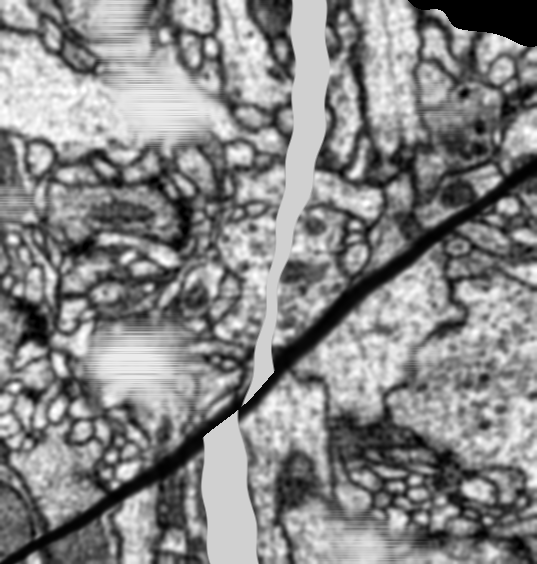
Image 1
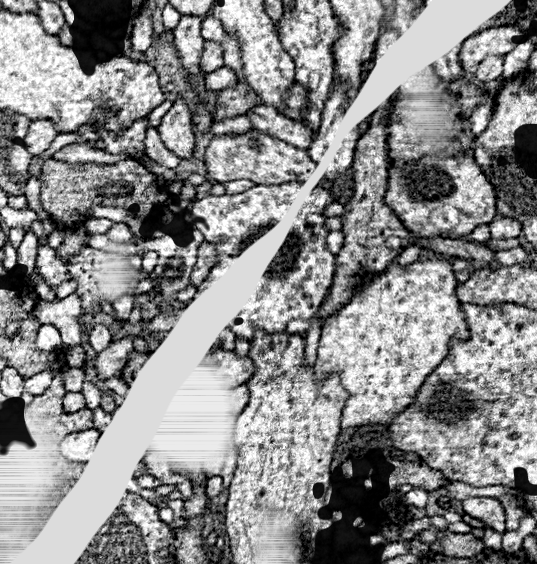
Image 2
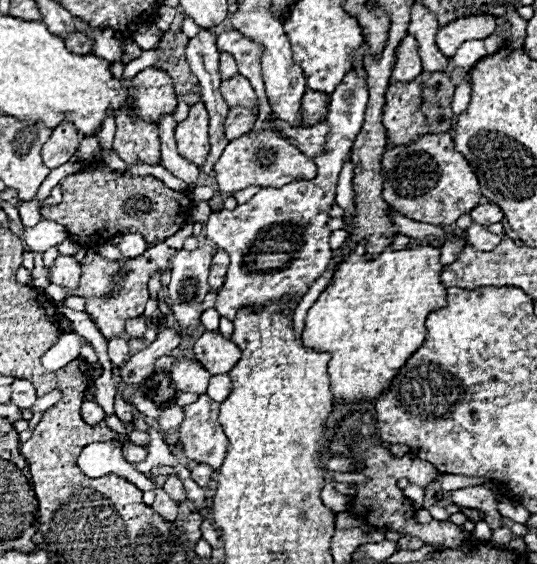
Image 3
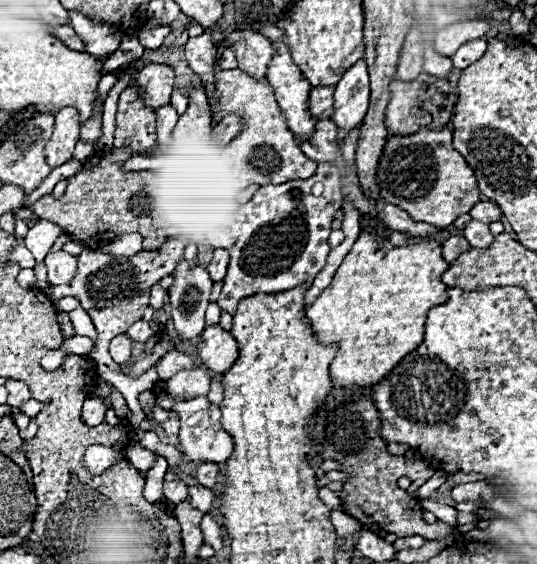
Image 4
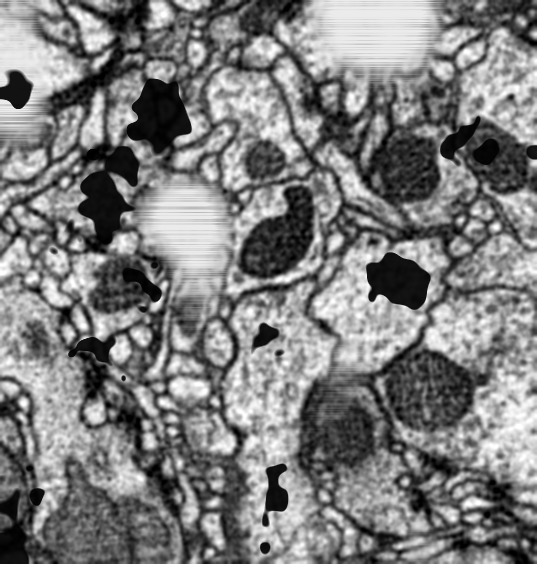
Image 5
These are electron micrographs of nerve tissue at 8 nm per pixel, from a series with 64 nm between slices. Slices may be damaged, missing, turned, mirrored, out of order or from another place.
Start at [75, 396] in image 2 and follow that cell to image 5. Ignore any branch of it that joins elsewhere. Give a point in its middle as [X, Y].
[96, 410]

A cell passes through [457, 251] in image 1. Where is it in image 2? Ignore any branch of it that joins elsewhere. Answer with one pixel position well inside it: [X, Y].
[462, 269]

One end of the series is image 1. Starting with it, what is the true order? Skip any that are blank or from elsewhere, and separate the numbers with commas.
1, 2, 3, 4, 5

